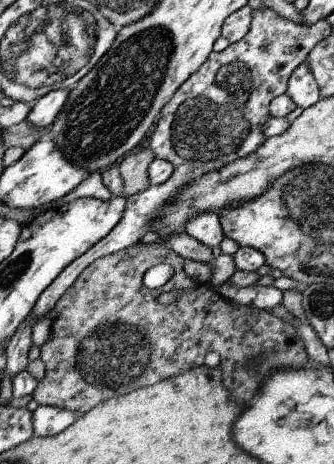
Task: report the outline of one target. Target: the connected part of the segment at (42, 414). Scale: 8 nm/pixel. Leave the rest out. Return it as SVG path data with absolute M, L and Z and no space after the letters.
M37 405L30 413L33 435L36 437L50 437L59 434L67 428L77 417L77 414L63 408L49 405Z

